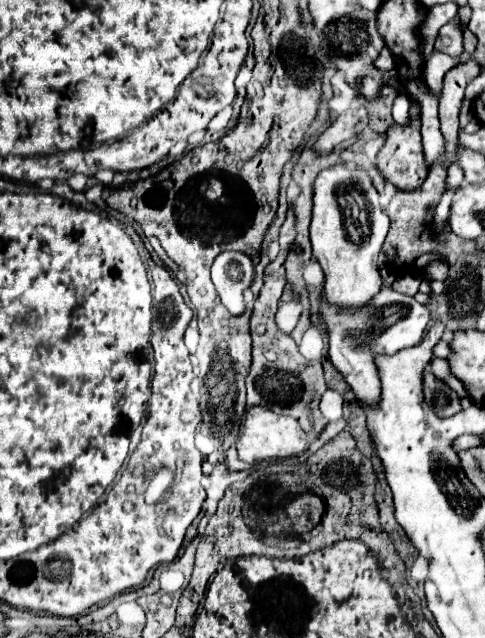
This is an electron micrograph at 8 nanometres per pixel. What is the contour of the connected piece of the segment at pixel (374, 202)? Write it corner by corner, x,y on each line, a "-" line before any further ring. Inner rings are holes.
338,164
316,176
312,200
310,240
314,258
320,262
326,276
326,298
342,308
364,306
382,286
378,254
390,226
388,216
380,208
378,192
368,172

